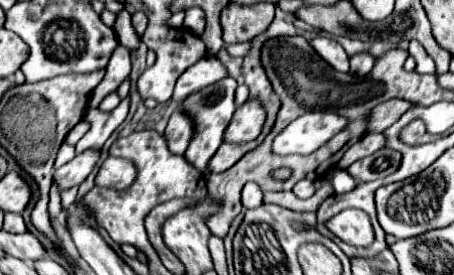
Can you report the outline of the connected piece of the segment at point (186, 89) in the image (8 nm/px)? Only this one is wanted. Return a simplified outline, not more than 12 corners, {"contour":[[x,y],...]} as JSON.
{"contour":[[216,55],[182,73],[174,101],[182,103],[230,73]]}

